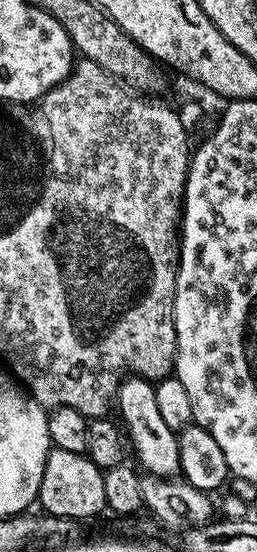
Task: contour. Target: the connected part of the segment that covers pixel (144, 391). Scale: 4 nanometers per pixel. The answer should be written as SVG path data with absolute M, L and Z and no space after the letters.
M136 374L125 376L119 385L116 393L116 409L122 415L122 427L125 431L129 446L134 449L134 453L144 471L149 476L173 478L180 470L179 447L180 441L177 432L174 433L165 417L158 401L157 389L153 382L145 380Z

